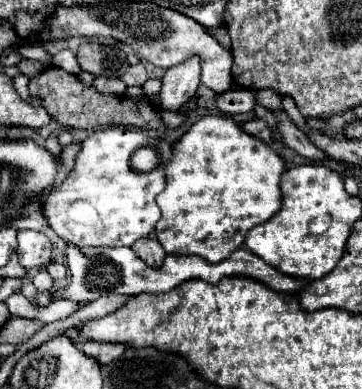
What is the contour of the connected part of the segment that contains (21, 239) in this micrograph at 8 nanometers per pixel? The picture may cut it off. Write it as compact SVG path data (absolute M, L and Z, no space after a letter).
M18 231L18 257L26 269L42 267L50 261L52 243L44 233Z

